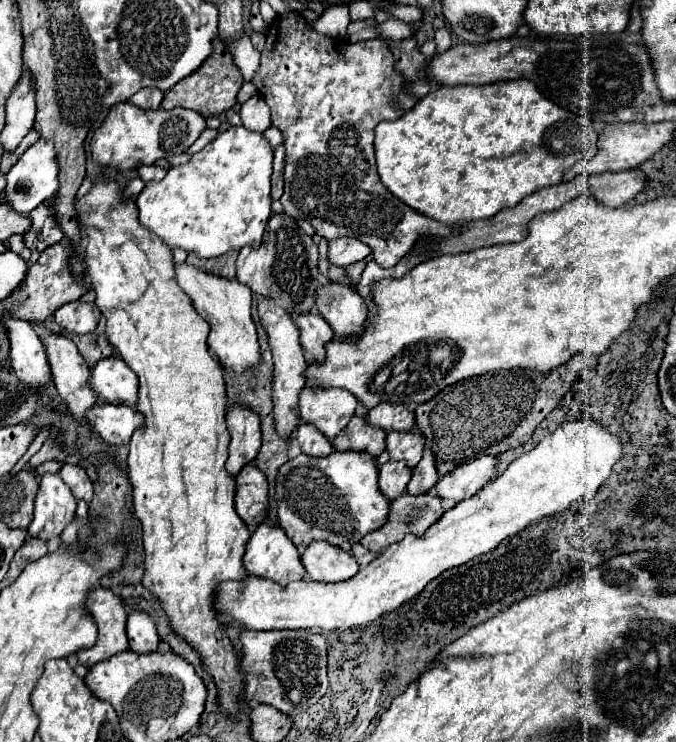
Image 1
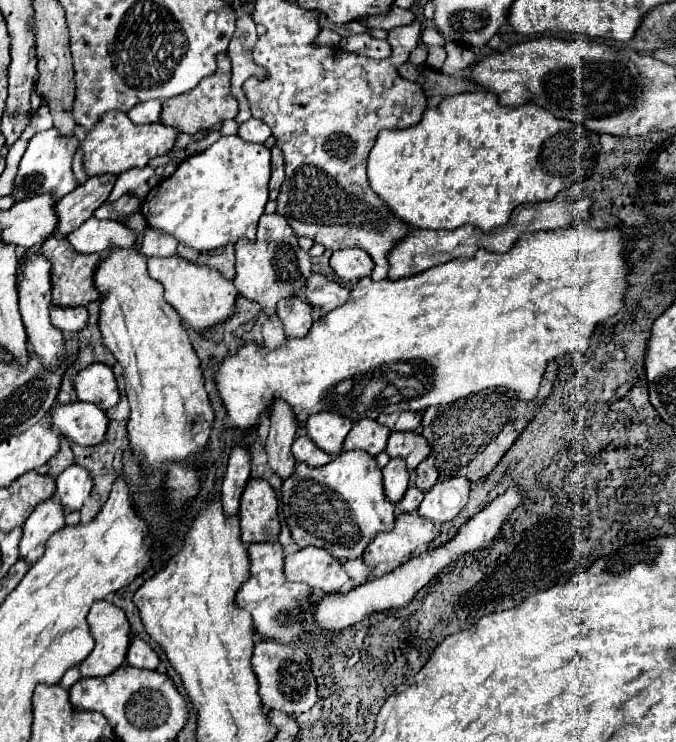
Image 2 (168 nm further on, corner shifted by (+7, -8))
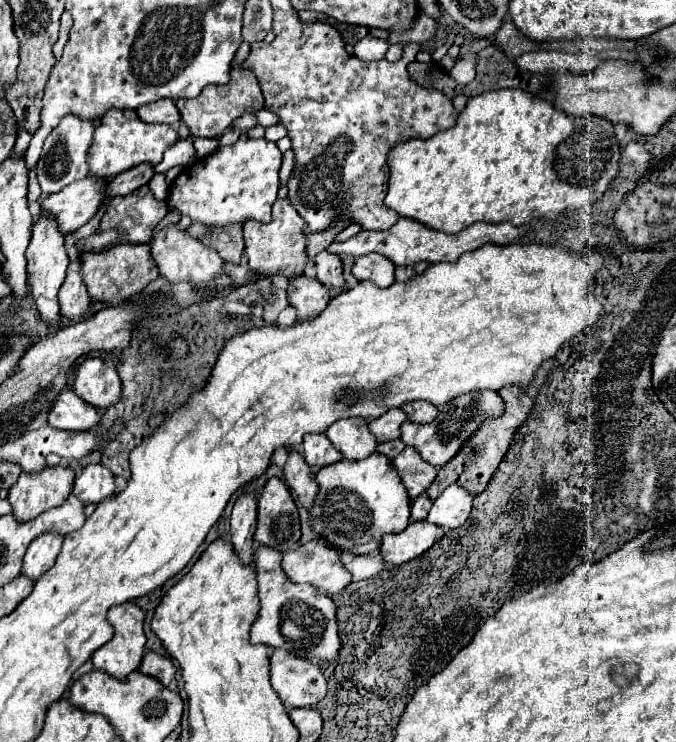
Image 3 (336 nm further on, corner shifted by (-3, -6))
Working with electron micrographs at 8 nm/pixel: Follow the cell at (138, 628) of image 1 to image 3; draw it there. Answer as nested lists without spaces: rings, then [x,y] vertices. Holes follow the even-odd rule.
[[[148,651],[142,659],[142,665],[140,665],[140,671],[146,673],[146,675],[152,675],[156,677],[162,685],[170,685],[170,681],[174,679],[174,673],[176,673],[176,667],[172,665],[170,657],[164,657],[164,655],[158,655],[154,651]]]

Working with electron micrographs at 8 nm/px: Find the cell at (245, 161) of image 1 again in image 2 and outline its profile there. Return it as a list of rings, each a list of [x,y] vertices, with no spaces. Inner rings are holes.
[[[238,135],[220,137],[206,151],[186,157],[168,179],[152,187],[142,203],[142,215],[152,229],[170,233],[196,251],[236,243],[240,237],[252,241],[268,201],[268,169],[270,149],[264,145],[242,141]]]

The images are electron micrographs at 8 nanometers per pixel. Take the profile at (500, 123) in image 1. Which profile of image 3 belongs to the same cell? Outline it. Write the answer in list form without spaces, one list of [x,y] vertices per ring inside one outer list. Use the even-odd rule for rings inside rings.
[[[498,89],[492,93],[480,93],[476,97],[470,97],[466,107],[458,113],[456,125],[432,135],[430,139],[420,139],[412,137],[410,141],[400,141],[394,145],[388,153],[388,169],[390,169],[390,179],[388,179],[388,195],[386,195],[386,205],[394,209],[400,217],[416,219],[418,223],[430,225],[432,229],[446,231],[446,233],[458,233],[470,223],[484,221],[484,223],[502,223],[508,221],[512,225],[524,225],[532,221],[534,217],[546,217],[546,219],[556,219],[558,213],[562,211],[574,211],[586,205],[592,205],[600,195],[608,189],[608,183],[616,177],[618,173],[618,159],[620,159],[620,149],[618,149],[618,139],[614,135],[614,127],[610,121],[596,117],[596,115],[586,115],[586,117],[570,117],[562,111],[556,111],[554,105],[538,95],[526,93],[522,89]]]

